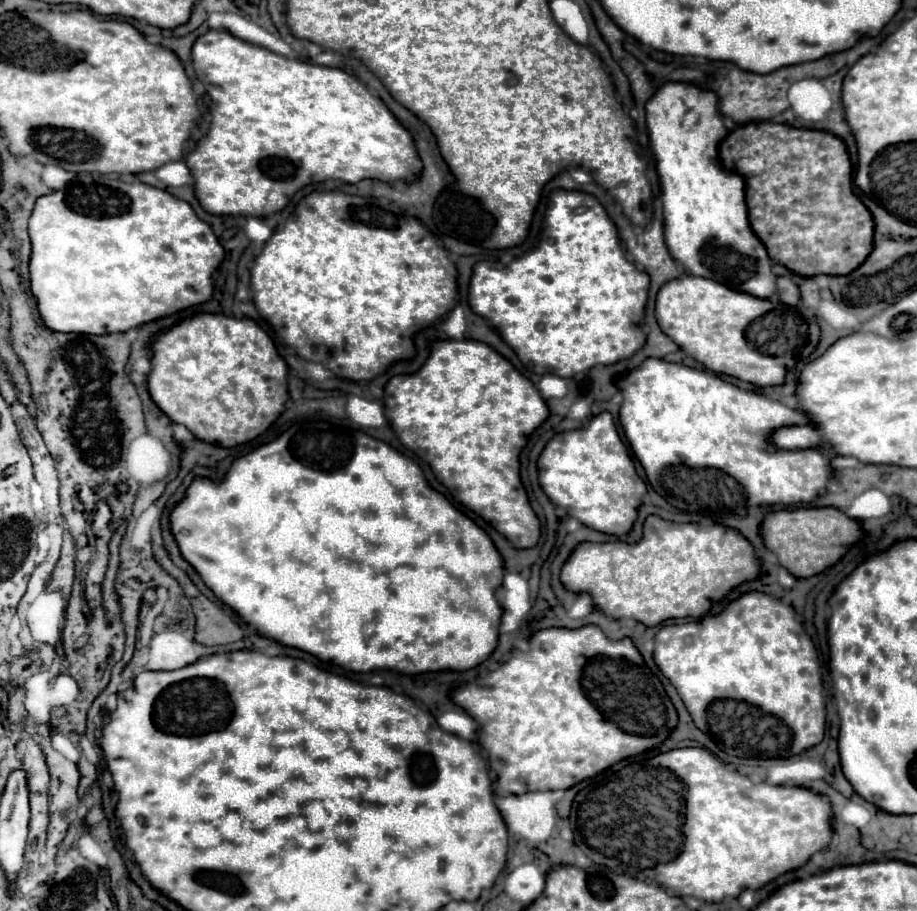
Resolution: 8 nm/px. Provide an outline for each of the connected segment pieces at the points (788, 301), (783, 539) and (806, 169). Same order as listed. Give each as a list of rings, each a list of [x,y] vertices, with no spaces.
[[[777,277],[777,291],[779,291],[779,301],[783,305],[789,305],[789,307],[799,305],[799,301],[801,301],[799,289],[789,277]]]
[[[809,507],[809,509],[781,509],[771,511],[759,525],[759,535],[765,547],[777,555],[779,565],[793,577],[811,577],[839,561],[851,543],[861,539],[861,527],[835,507]]]
[[[755,121],[733,129],[719,143],[719,157],[745,179],[751,229],[773,261],[803,277],[847,275],[871,253],[873,217],[851,193],[851,163],[839,137]]]

